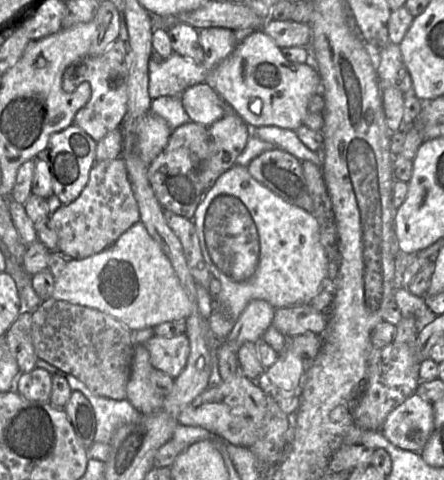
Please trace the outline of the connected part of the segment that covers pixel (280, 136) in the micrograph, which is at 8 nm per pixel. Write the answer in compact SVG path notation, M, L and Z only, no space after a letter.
M263 126L249 128L249 136L255 136L259 139L274 144L300 161L311 161L322 168L324 163L324 152L320 149L313 152L308 149L298 138L294 130L283 129L277 126Z

